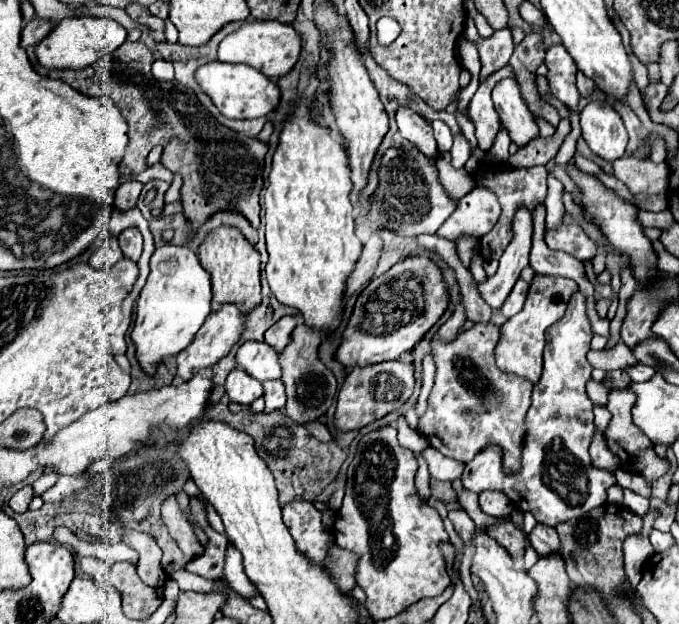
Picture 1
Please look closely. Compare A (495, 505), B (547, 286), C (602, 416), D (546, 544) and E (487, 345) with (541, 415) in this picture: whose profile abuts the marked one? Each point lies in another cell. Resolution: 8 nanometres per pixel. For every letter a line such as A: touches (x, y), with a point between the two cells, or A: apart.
A: touches (503, 493)
B: touches (546, 335)
C: touches (593, 419)
D: touches (545, 524)
E: touches (500, 449)

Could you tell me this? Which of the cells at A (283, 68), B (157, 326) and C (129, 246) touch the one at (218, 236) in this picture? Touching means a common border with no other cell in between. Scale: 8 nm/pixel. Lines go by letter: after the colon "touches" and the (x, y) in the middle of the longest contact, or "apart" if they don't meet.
A: apart
B: touches (208, 276)
C: apart

